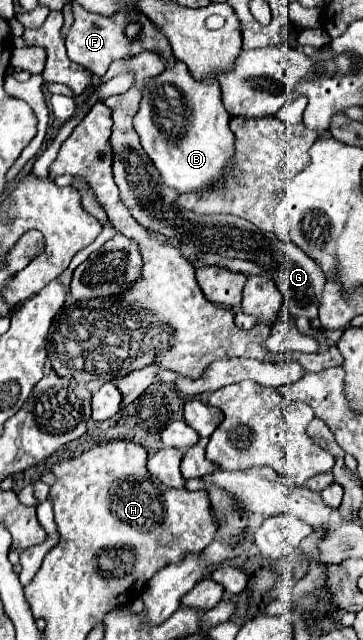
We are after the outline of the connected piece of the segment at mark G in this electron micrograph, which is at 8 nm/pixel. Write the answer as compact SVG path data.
M132 87L122 95L108 97L104 103L112 109L112 137L110 147L114 153L112 159L112 171L114 181L120 189L120 201L126 205L126 209L132 213L132 217L146 229L160 231L170 239L178 239L182 243L192 243L204 253L218 253L220 257L234 257L234 259L246 259L264 269L264 273L270 273L274 277L274 283L278 285L284 305L282 305L282 317L308 317L314 319L318 315L318 301L322 299L326 277L322 275L322 269L302 251L290 251L286 243L278 241L272 233L266 233L254 225L250 225L246 219L234 217L234 215L194 215L194 213L180 213L172 203L176 199L174 191L168 187L162 187L160 175L152 163L152 159L146 155L146 151L140 145L140 137L134 131L132 119L138 113L142 93L140 89Z

